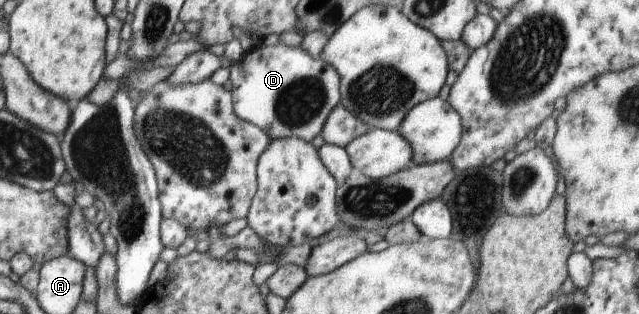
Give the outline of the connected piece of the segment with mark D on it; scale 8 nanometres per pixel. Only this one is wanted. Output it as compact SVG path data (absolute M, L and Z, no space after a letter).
M281 42L270 46L260 43L254 51L243 52L240 61L231 64L229 69L227 85L232 94L236 115L262 129L271 140L298 137L311 142L321 133L330 111L341 103L340 77L334 67L320 58L311 57L301 46L290 47Z

